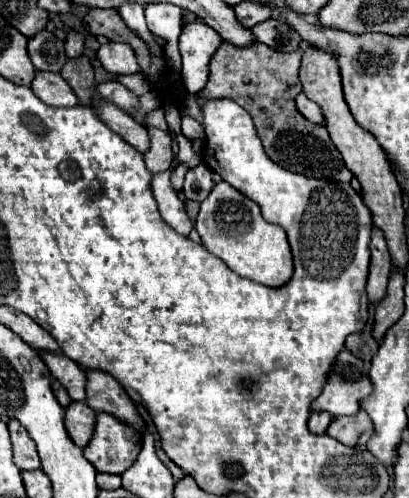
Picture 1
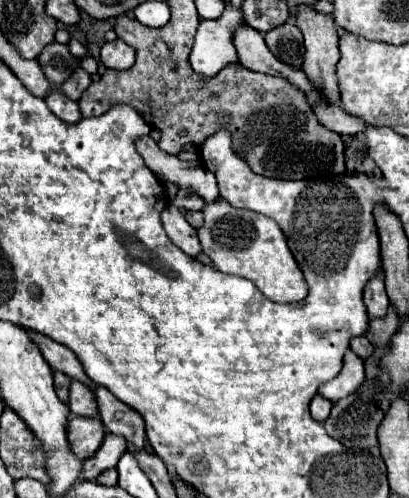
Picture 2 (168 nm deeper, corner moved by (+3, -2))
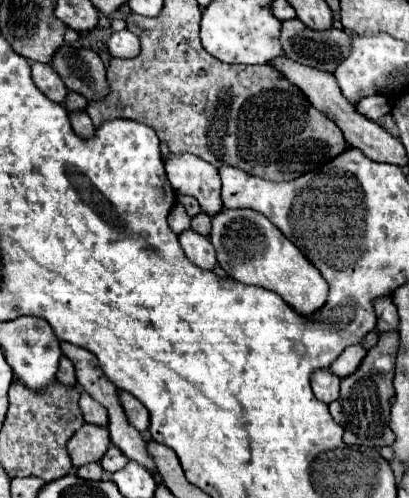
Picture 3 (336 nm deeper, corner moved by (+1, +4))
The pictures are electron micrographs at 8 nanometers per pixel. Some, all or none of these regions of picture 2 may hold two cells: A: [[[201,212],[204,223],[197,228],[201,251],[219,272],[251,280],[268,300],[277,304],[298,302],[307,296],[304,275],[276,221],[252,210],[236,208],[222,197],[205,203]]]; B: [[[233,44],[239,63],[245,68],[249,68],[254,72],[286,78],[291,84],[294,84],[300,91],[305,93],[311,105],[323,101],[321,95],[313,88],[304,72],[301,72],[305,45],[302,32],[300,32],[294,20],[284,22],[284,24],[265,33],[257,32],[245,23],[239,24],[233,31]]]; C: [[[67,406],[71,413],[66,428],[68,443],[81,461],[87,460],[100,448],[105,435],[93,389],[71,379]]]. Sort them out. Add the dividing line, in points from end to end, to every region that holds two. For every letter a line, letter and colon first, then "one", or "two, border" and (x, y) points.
A: one
B: two, border (263, 33), (267, 47), (281, 61), (293, 68), (300, 69)
C: two, border (71, 415), (95, 415), (98, 417)

